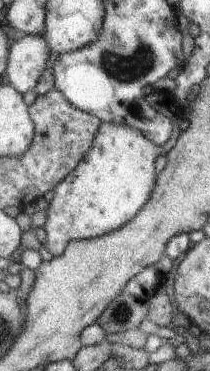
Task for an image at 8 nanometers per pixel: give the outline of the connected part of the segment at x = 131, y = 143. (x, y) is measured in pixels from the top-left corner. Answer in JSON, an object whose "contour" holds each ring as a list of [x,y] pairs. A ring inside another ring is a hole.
{"contour":[[[155,91],[153,107],[159,113],[169,115],[172,121],[172,136],[163,145],[151,143],[137,128],[101,122],[87,155],[55,187],[53,200],[47,209],[47,221],[43,226],[46,233],[43,245],[54,257],[61,255],[71,240],[96,238],[118,230],[147,203],[158,175],[155,172],[155,159],[173,149],[182,132],[177,121],[185,118],[183,107],[169,92]]]}

